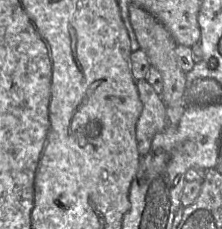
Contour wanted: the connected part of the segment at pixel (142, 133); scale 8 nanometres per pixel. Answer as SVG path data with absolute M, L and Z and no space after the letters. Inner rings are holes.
M147 81L135 82L142 103L142 111L136 124L137 150L142 158L149 153L155 135L166 128L166 106Z

